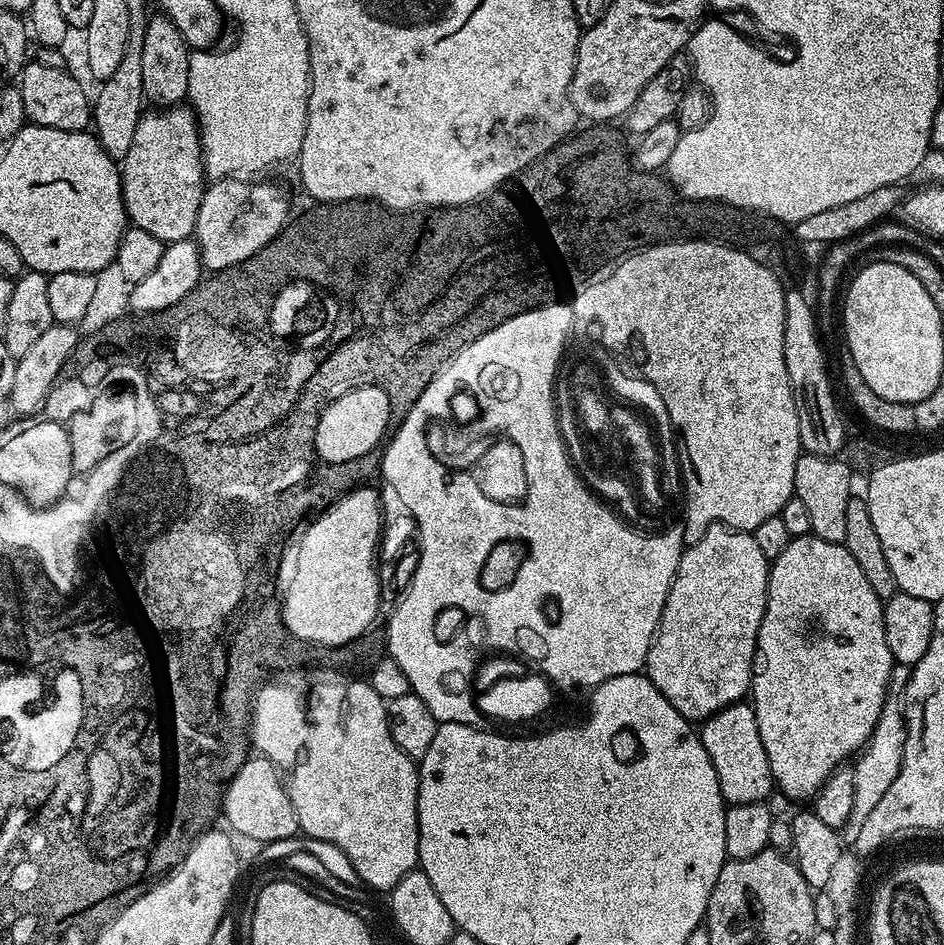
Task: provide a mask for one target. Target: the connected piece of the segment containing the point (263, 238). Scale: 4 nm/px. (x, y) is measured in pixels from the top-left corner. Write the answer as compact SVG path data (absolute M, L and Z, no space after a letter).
M236 178L209 183L198 206L194 239L200 248L201 265L209 273L234 268L258 254L283 232L289 223L288 200L276 184L239 184Z

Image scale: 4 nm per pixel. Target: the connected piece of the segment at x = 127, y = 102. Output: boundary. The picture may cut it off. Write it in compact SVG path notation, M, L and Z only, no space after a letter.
M127 36L126 53L123 54L117 70L101 83L99 98L92 104L92 124L101 146L115 160L123 159L133 144L134 132L144 113L144 91L142 90L142 49L143 37Z

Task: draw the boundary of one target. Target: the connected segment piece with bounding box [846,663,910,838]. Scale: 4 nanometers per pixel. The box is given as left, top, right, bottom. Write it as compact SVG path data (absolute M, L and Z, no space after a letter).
M893 663L892 677L888 683L888 696L884 699L882 714L874 726L868 743L855 757L855 760L857 760L854 760L856 770L854 774L854 808L846 825L846 832L848 832L849 837L855 838L858 830L862 830L862 822L866 822L866 817L872 813L874 806L878 806L882 794L886 794L886 790L890 790L894 778L898 778L898 770L902 766L904 747L908 737L908 731L904 725L904 702L902 697L908 685L909 675L909 665Z

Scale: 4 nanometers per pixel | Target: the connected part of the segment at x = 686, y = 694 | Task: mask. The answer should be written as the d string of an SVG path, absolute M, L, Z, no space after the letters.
M712 524L704 531L698 542L687 545L680 556L678 570L674 574L674 582L670 586L670 594L666 594L666 606L660 615L660 624L656 628L656 636L648 651L646 675L654 682L654 686L678 710L678 714L685 716L689 722L703 722L716 712L730 707L732 704L741 703L749 695L756 663L756 643L758 642L758 630L762 626L762 618L766 614L766 598L768 597L768 569L770 562L762 554L762 549L750 532L740 532L736 528L730 528L726 524Z

